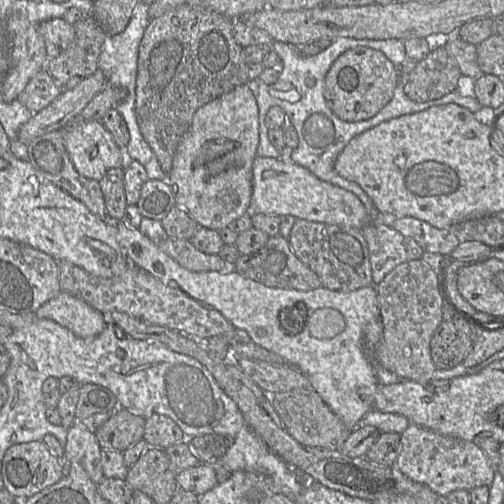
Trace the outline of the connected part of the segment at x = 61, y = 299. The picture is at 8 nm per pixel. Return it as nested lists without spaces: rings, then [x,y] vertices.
[[[61,291],[35,311],[40,319],[50,319],[66,327],[80,338],[99,335],[107,323],[104,315],[84,300]]]

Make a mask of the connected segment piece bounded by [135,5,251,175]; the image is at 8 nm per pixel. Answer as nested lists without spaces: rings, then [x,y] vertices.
[[[184,5],[150,20],[145,30],[139,46],[135,114],[143,138],[166,175],[172,169],[176,149],[191,127],[196,111],[236,87],[251,82],[244,48],[236,42],[233,27],[233,19],[214,10]]]

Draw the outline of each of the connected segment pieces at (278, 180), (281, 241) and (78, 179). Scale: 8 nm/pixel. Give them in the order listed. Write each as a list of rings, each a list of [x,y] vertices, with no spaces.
[[[256,156],[252,168],[251,214],[285,216],[361,229],[370,219],[361,200],[352,192],[325,182],[288,159]]]
[[[280,234],[269,237],[266,245],[257,252],[241,255],[233,265],[230,265],[229,269],[272,288],[309,291],[322,286],[317,274],[296,257],[287,238]]]
[[[61,127],[55,131],[34,138],[27,144],[28,161],[44,178],[82,202],[94,215],[101,219],[108,220],[104,196],[99,181],[85,178],[76,171],[66,150],[66,136],[67,129]]]

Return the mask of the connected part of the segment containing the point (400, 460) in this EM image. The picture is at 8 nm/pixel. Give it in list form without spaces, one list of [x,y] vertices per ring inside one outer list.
[[[409,424],[400,438],[396,467],[405,476],[427,486],[435,493],[447,496],[455,490],[489,487],[493,482],[496,468],[478,444],[473,441],[444,436],[415,424]]]

